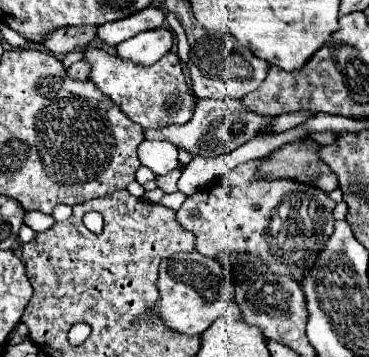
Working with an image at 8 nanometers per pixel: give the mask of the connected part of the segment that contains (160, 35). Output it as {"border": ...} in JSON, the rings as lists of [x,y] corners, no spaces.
{"border":[[[156,28],[148,32],[140,32],[132,36],[130,40],[124,40],[122,44],[116,46],[116,52],[124,60],[132,60],[136,64],[150,66],[158,62],[160,56],[170,52],[174,44],[174,36],[168,28]]]}

